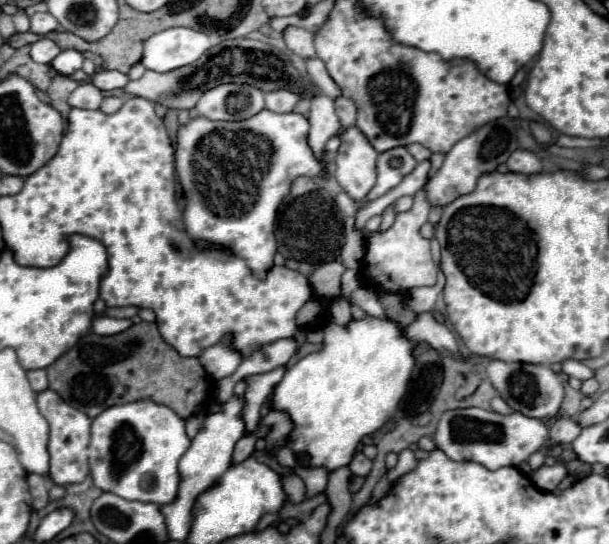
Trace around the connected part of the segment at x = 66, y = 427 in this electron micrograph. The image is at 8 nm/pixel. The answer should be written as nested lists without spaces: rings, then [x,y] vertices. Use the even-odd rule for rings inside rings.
[[[45,390],[37,394],[39,412],[47,418],[51,434],[49,434],[49,454],[51,454],[51,480],[55,484],[75,484],[83,482],[89,474],[89,426],[91,418],[85,416],[81,410],[69,406],[61,400],[61,396],[53,390]]]

